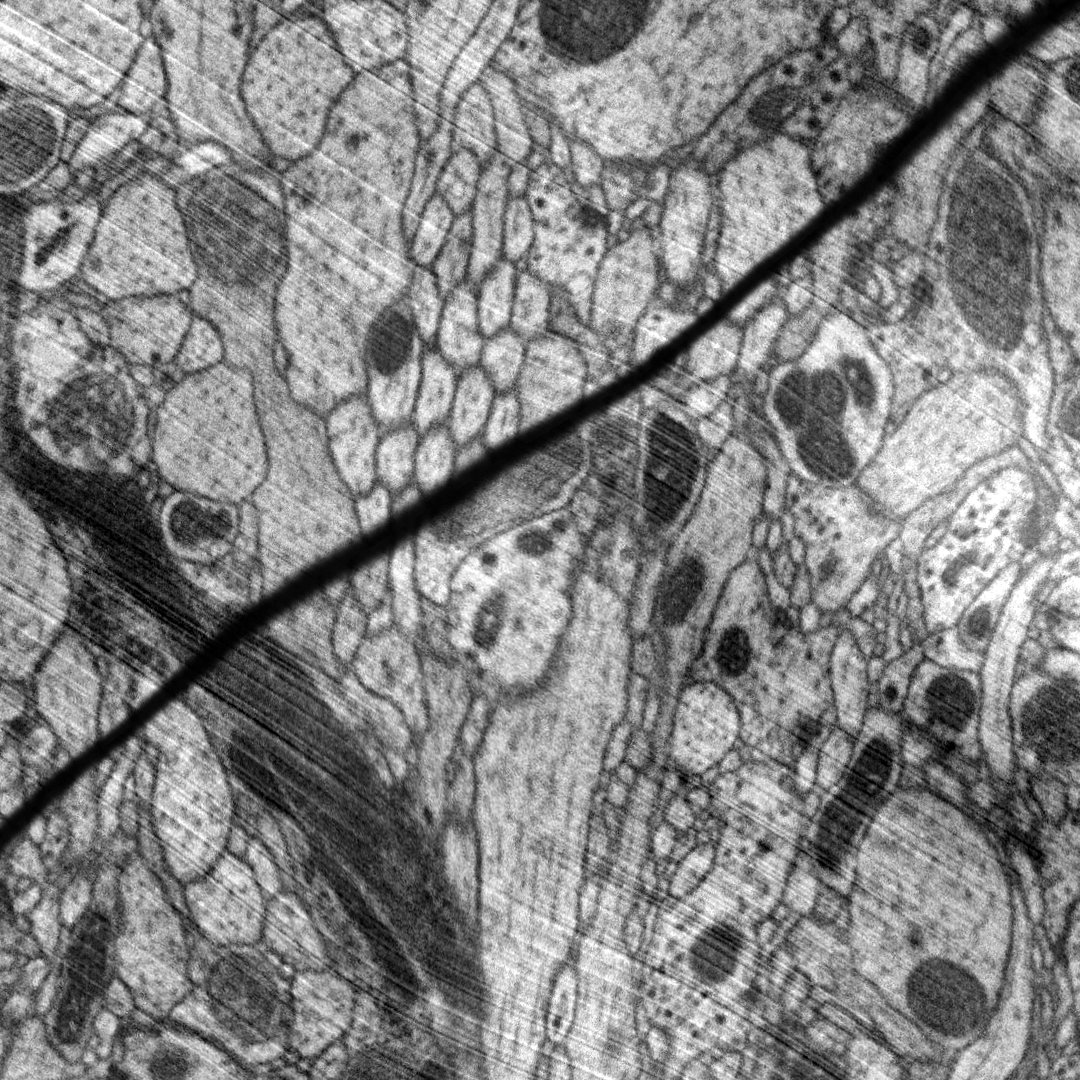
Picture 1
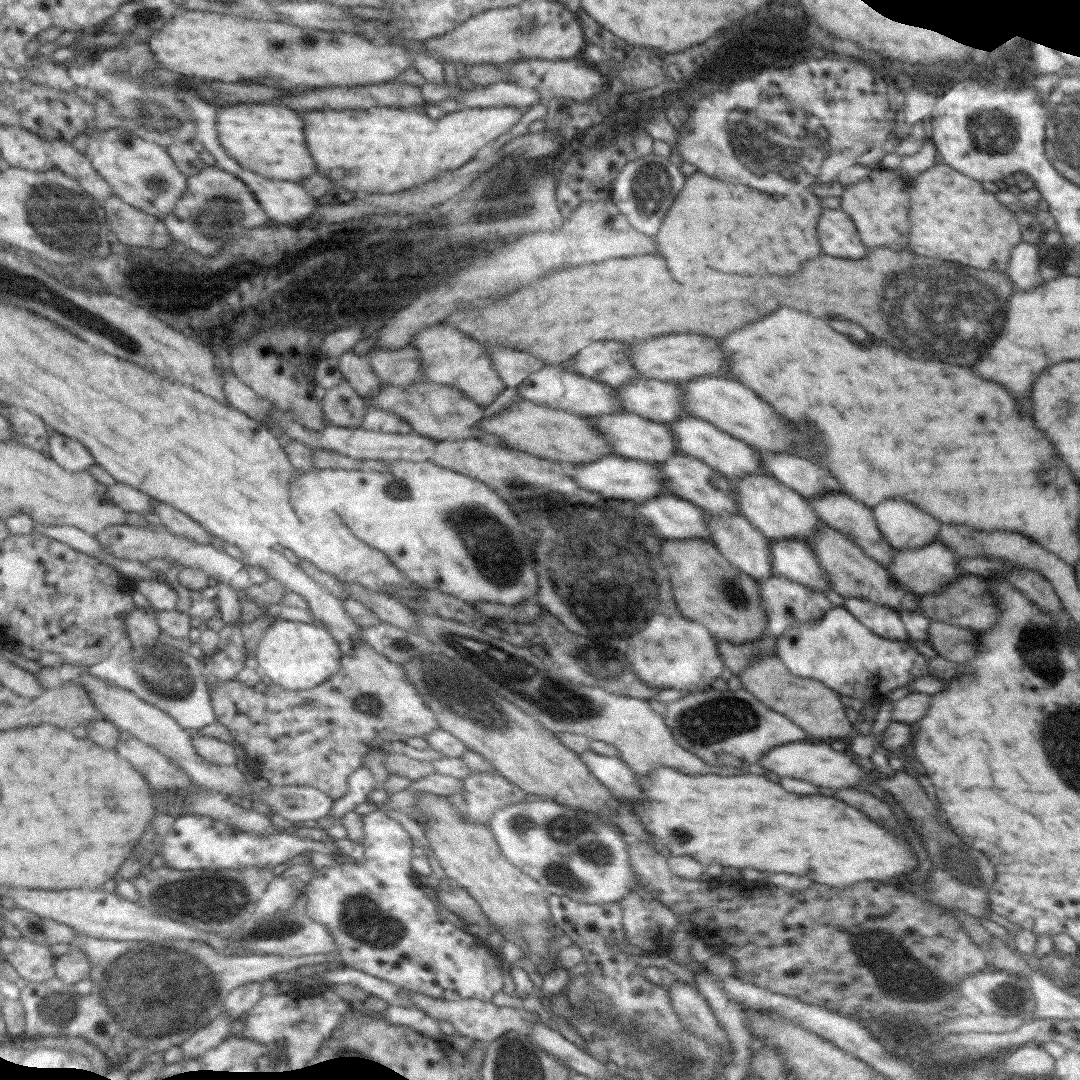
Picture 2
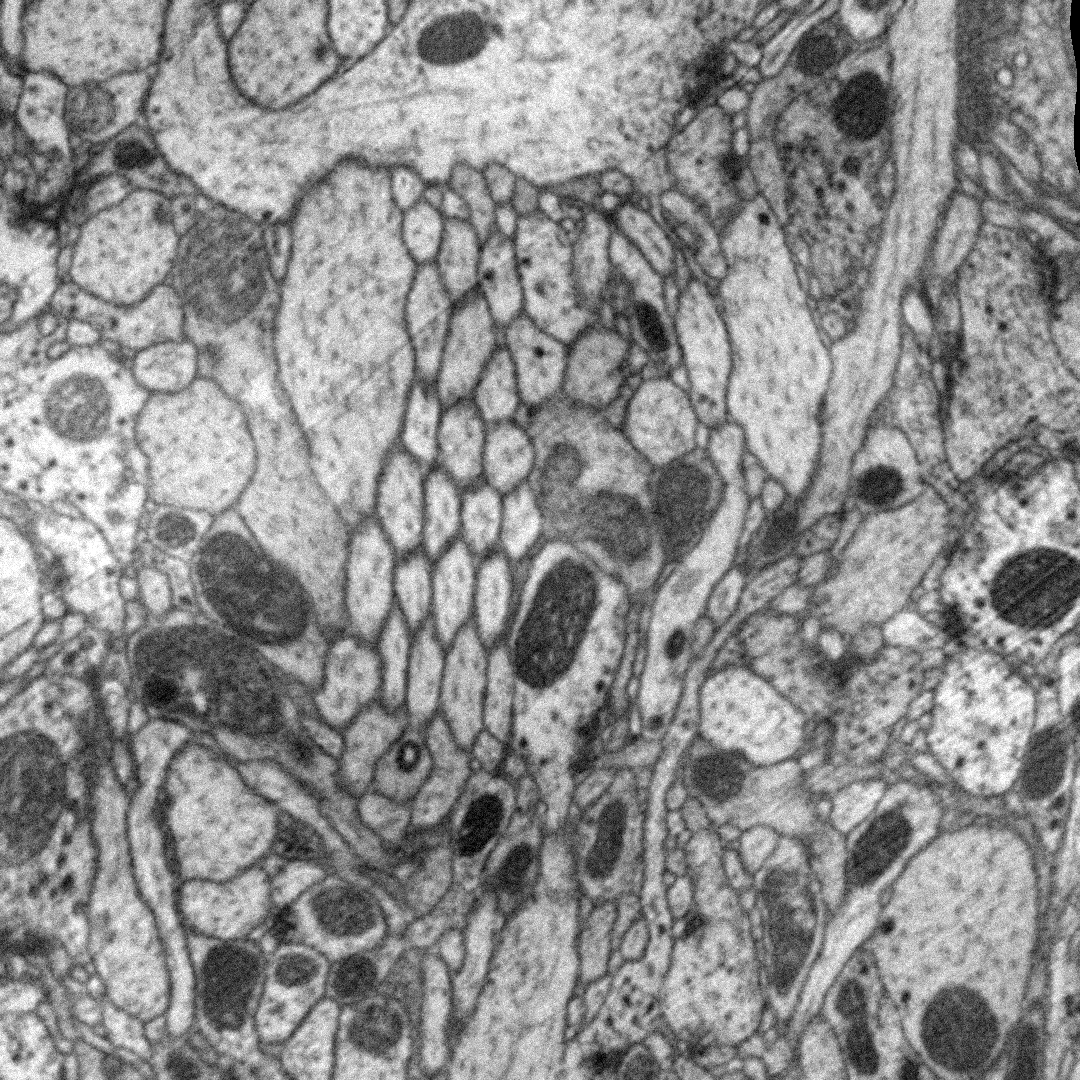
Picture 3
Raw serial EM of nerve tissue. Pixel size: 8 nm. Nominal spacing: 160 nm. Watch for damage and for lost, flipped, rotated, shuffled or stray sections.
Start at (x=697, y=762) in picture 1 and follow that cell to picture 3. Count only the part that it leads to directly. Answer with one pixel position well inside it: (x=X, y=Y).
(x=740, y=713)

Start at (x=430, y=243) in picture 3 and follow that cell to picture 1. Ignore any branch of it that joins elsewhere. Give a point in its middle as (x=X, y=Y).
(x=431, y=238)

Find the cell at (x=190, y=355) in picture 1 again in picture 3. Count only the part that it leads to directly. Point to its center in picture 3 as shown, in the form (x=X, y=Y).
(x=165, y=368)

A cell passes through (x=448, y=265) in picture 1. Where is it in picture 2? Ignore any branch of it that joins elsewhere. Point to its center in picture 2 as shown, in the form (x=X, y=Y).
(x=858, y=523)

